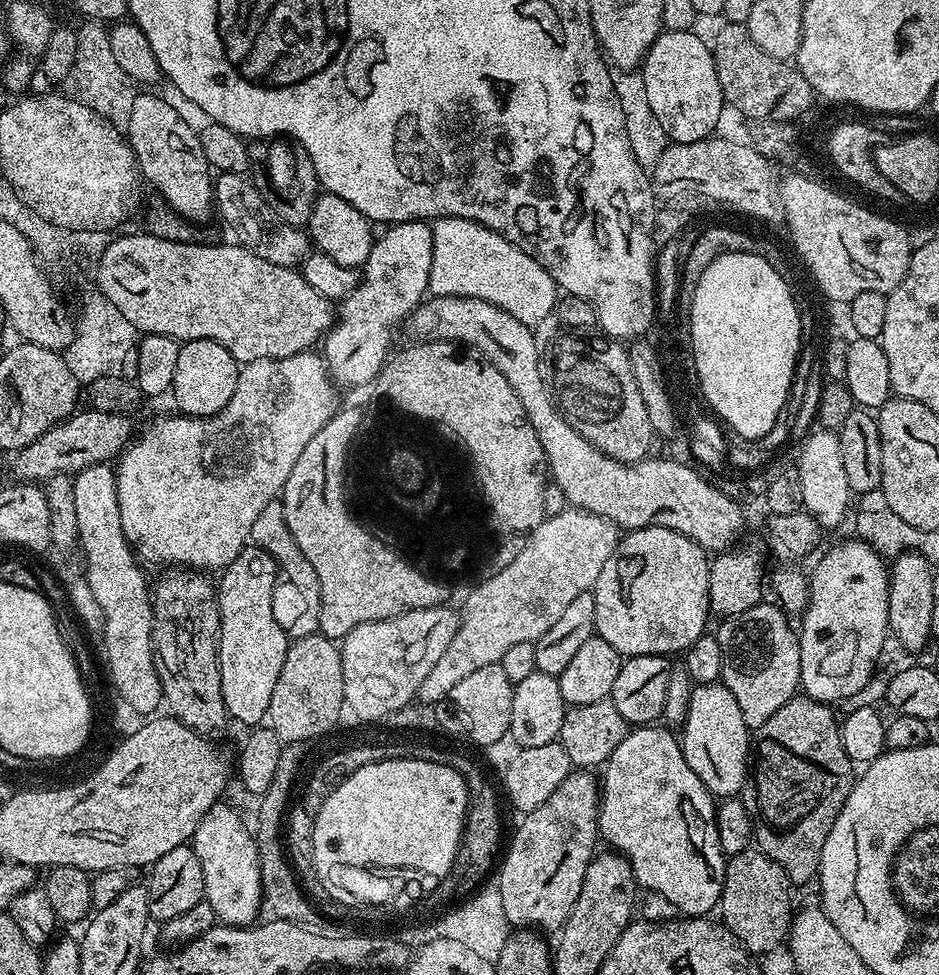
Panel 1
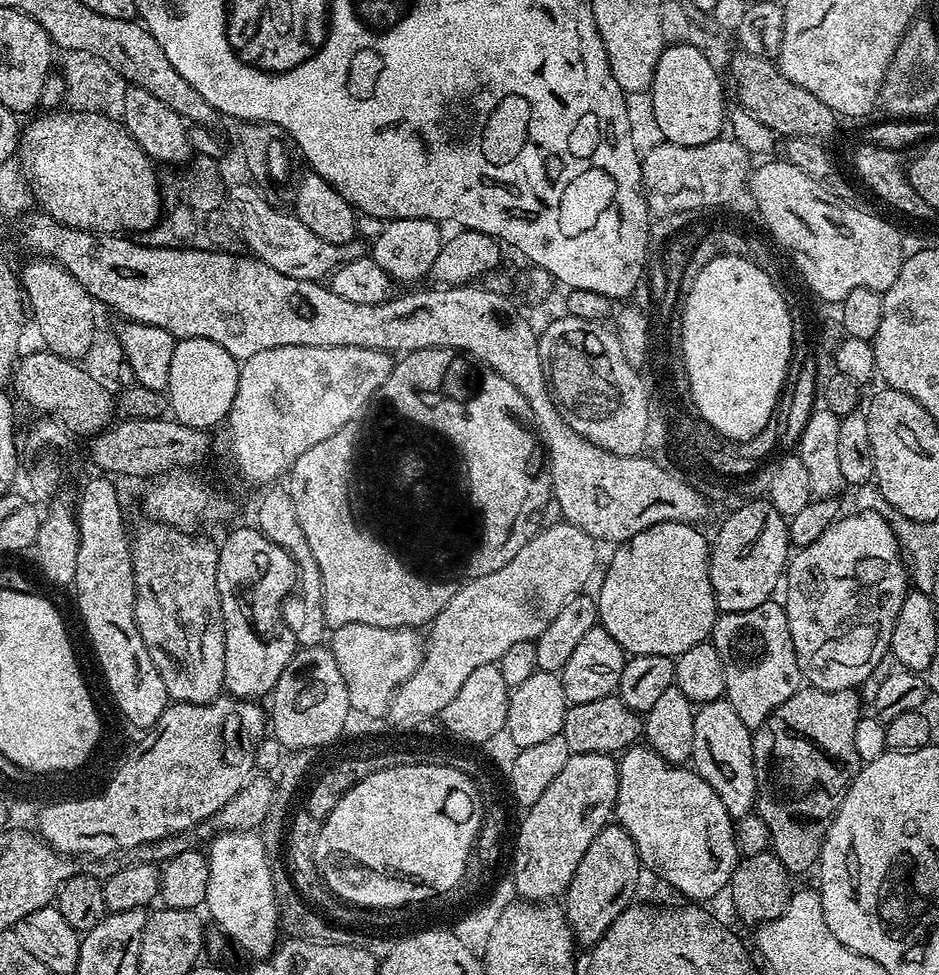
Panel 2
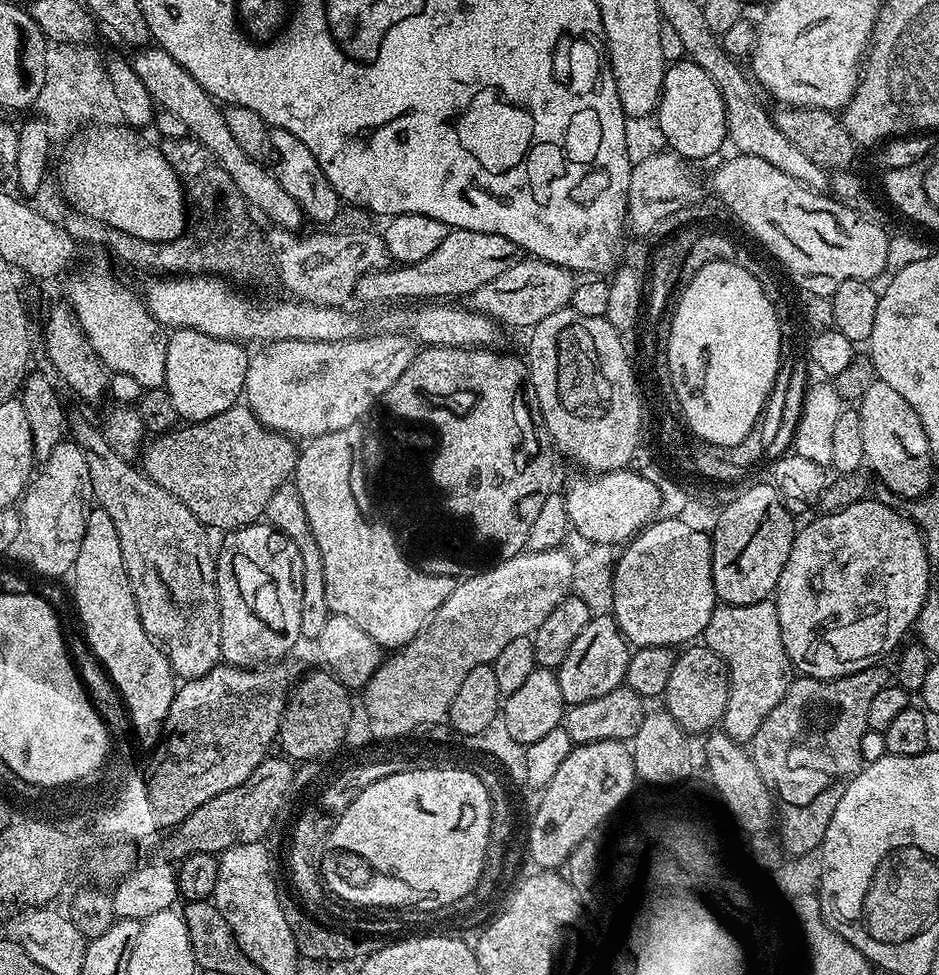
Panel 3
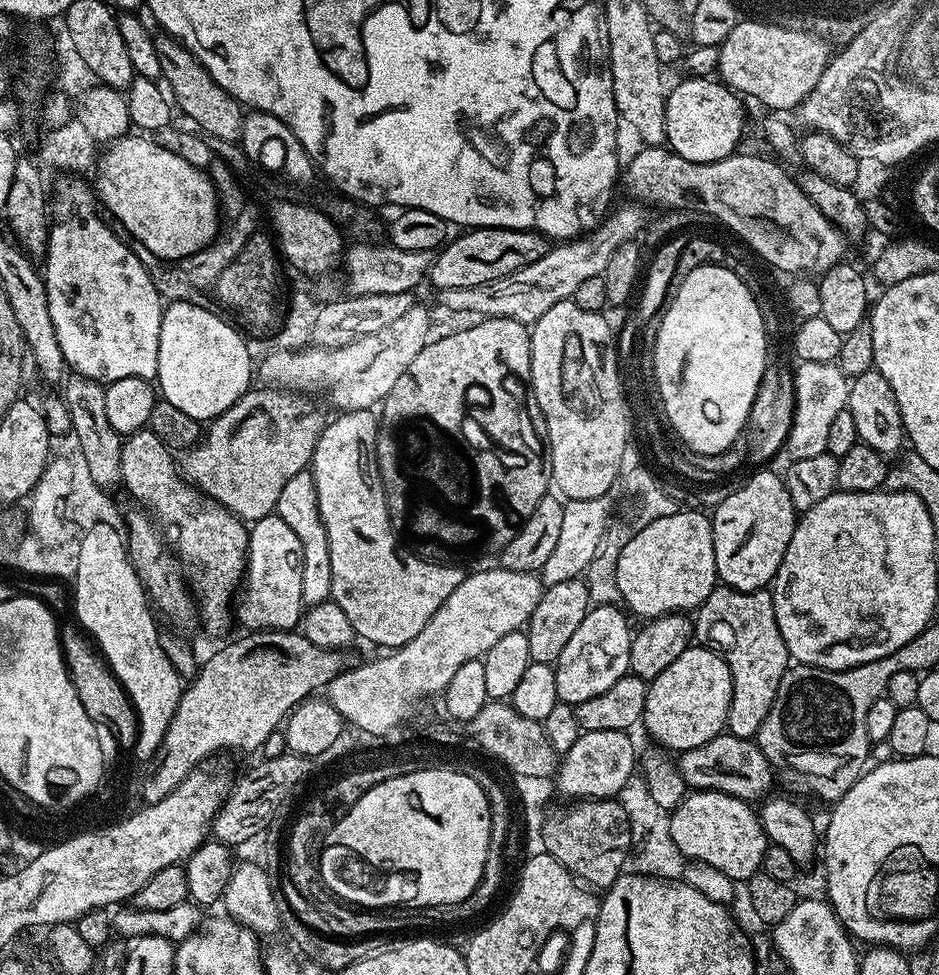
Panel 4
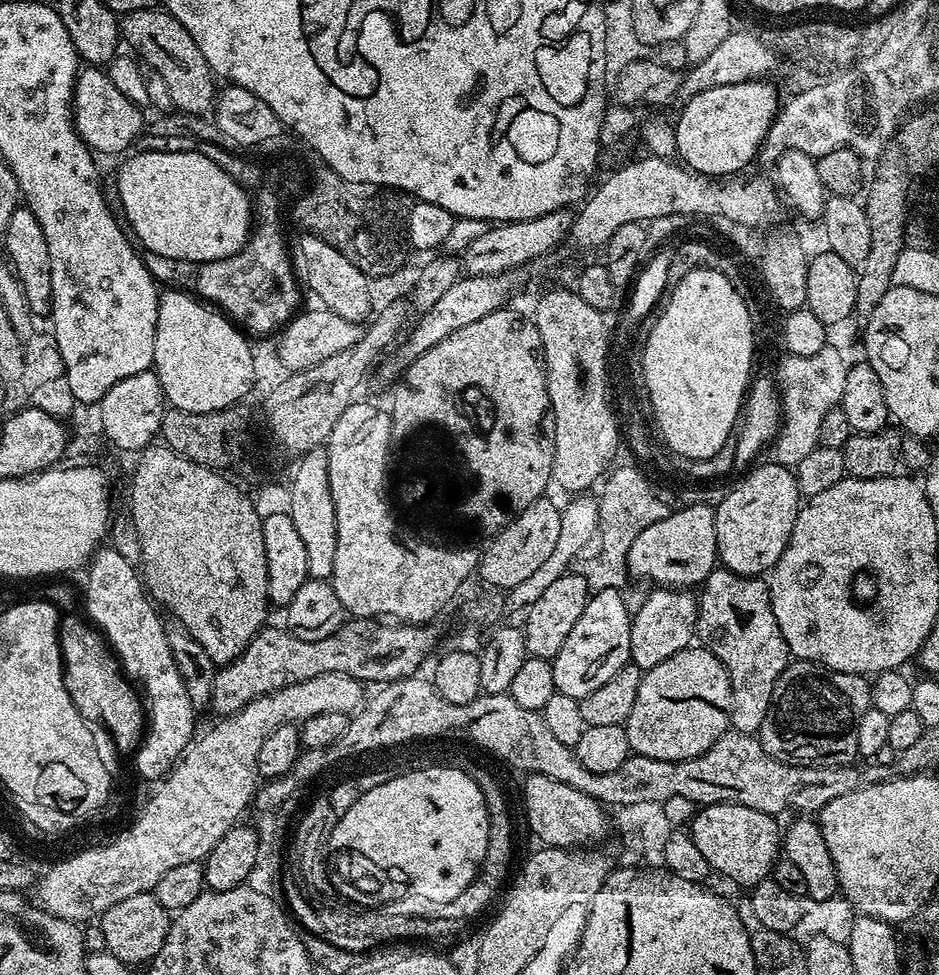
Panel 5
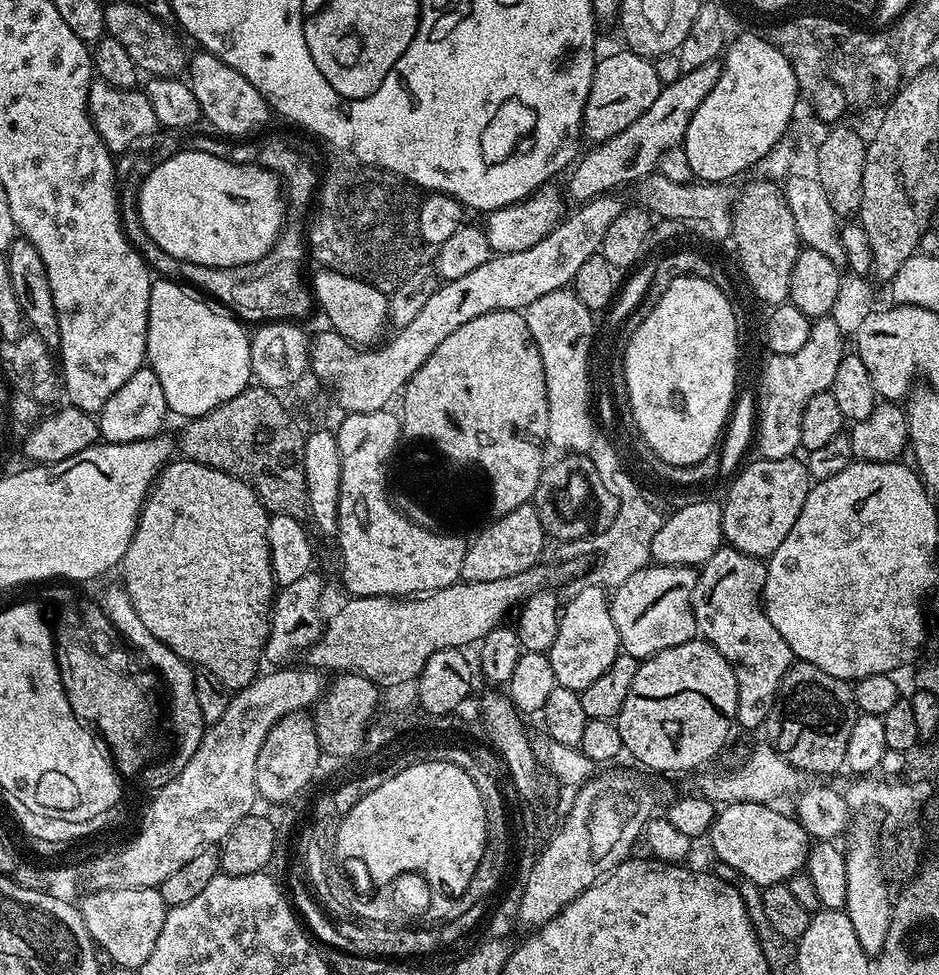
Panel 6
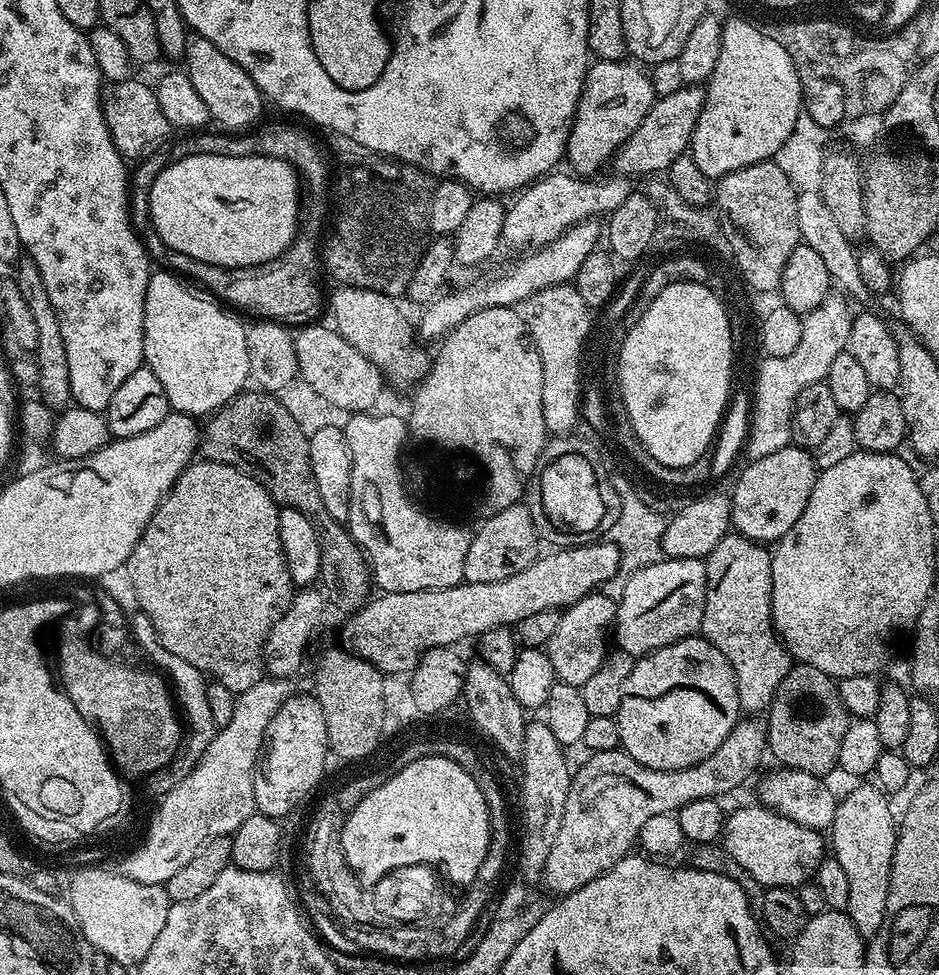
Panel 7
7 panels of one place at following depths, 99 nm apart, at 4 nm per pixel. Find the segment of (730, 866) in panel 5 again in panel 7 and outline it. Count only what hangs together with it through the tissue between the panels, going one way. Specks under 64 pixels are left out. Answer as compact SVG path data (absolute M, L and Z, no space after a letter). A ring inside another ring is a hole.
M740 808L727 817L723 825L722 843L730 854L765 889L799 889L816 875L816 867L826 856L826 840L819 831L807 828L785 816L778 816L769 808Z

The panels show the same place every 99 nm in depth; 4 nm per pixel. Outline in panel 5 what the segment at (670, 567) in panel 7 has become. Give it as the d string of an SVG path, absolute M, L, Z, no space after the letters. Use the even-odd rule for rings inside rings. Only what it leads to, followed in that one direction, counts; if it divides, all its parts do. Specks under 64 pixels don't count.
M656 586L653 592L640 604L640 609L635 609L632 617L632 629L630 630L630 650L632 651L631 663L637 664L642 670L658 666L658 662L666 662L674 654L689 647L696 636L696 614L698 611L698 600L691 591L678 588L665 588Z

